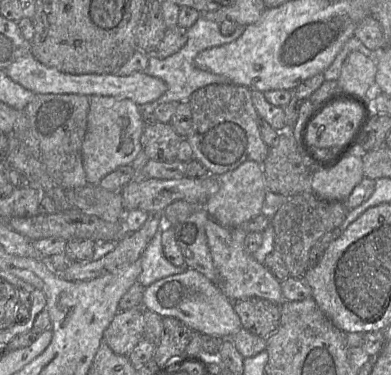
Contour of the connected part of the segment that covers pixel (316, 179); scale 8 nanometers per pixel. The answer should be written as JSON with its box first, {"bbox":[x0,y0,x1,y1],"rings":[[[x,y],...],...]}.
{"bbox":[310,149,363,201],"rings":[[[356,149],[335,167],[313,172],[310,191],[323,199],[344,201],[363,178],[362,153]]]}

